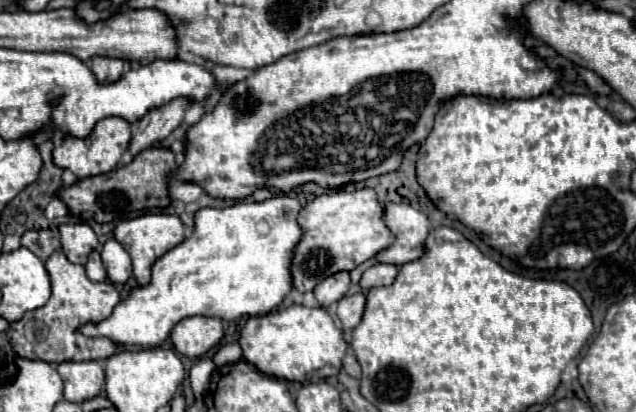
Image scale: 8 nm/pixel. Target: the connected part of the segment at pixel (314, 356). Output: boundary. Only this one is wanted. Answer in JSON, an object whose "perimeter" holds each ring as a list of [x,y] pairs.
{"perimeter":[[[292,304],[282,312],[276,310],[264,316],[248,318],[240,332],[238,344],[244,360],[254,364],[260,372],[302,384],[308,384],[308,374],[310,382],[320,378],[320,374],[322,378],[336,376],[348,348],[342,330],[336,328],[332,316],[324,308],[308,308],[298,304]]]}

